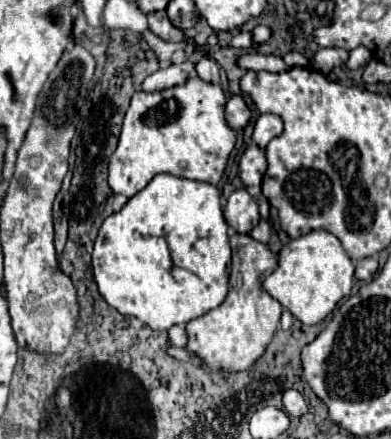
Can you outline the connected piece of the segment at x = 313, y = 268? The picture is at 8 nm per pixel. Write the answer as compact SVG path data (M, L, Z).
M315 230L291 240L281 248L279 266L265 278L263 288L303 324L319 324L343 296L351 294L353 262L337 236L327 230Z

